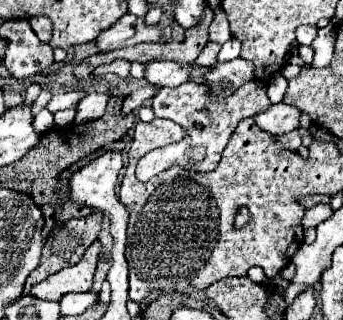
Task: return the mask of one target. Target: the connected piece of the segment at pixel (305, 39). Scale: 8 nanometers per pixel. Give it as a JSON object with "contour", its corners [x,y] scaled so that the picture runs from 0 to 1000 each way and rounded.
{"contour":[[[875,78],[875,84],[863,84],[863,128],[875,141],[904,141],[915,128],[921,103],[927,103],[927,84],[915,84],[915,78]]]}

